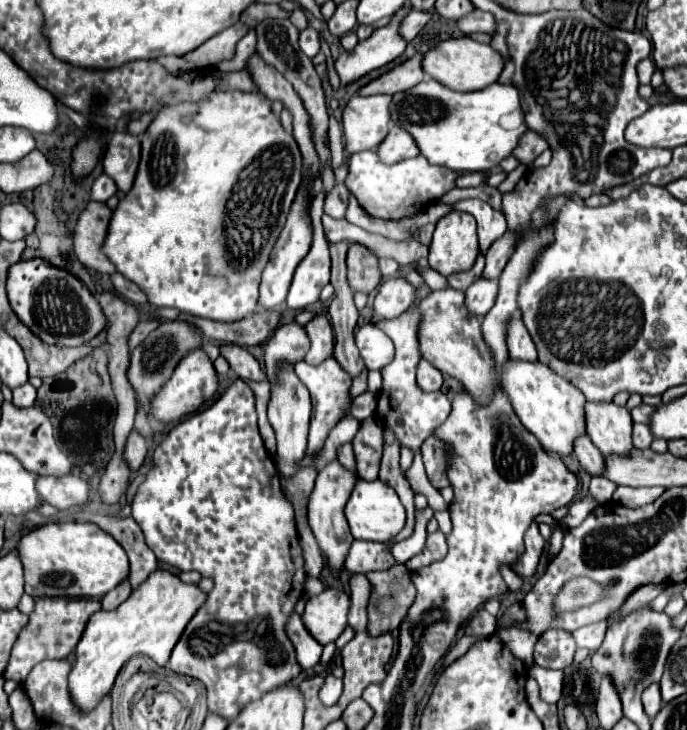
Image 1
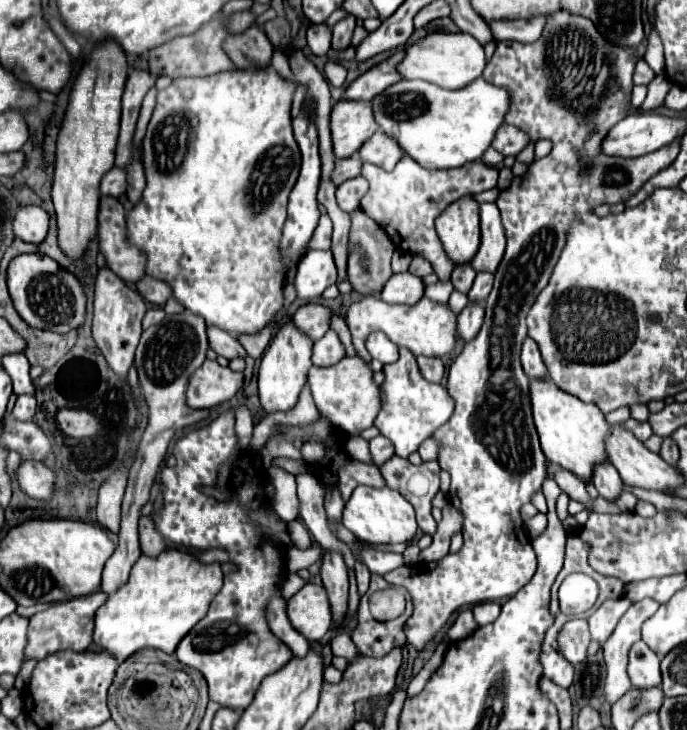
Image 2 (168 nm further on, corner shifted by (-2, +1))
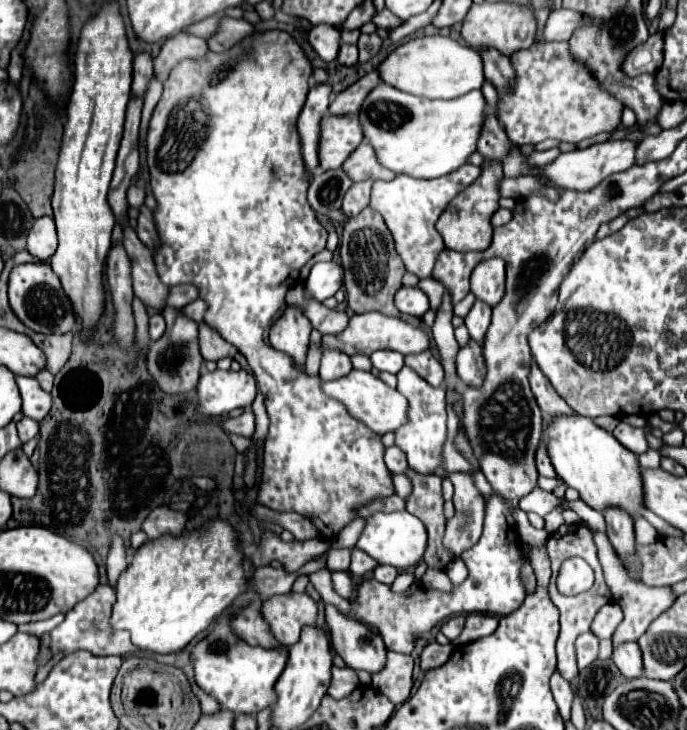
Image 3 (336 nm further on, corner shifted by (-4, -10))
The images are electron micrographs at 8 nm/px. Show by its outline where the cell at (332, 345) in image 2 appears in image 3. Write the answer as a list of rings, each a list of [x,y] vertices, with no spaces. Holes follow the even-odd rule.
[[[324,349],[322,365],[320,365],[320,379],[322,381],[340,379],[340,377],[348,375],[350,371],[352,371],[352,363],[346,353],[334,351],[334,349]]]

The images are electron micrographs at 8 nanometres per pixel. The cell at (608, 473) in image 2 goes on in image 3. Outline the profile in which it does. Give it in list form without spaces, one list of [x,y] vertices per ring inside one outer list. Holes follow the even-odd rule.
[[[608,507],[604,513],[606,535],[620,559],[632,559],[634,547],[634,519],[620,507]]]

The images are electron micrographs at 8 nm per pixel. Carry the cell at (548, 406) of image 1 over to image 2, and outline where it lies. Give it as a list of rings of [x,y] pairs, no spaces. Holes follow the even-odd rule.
[[[548,378],[530,382],[530,400],[532,400],[534,424],[540,436],[540,446],[544,456],[552,464],[590,482],[594,466],[598,462],[608,462],[604,444],[606,444],[606,436],[610,436],[610,424],[606,422],[604,414],[594,404],[586,404],[580,398],[560,390]]]

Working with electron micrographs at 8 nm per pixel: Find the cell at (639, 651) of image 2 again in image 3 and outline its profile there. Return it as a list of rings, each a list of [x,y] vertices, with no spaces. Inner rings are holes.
[[[624,643],[624,647],[616,649],[616,655],[612,655],[612,659],[626,679],[644,677],[644,661],[638,643]]]

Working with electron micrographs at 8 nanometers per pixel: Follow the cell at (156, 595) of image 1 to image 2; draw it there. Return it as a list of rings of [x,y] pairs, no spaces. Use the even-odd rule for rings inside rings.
[[[170,548],[158,556],[140,556],[128,582],[98,608],[94,644],[124,662],[140,648],[158,648],[172,654],[178,642],[206,616],[216,592],[222,588],[220,562],[202,564],[198,556]]]

